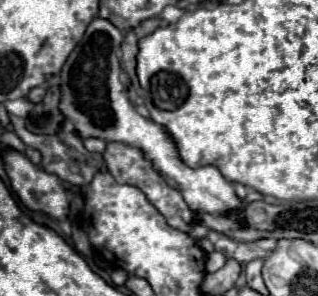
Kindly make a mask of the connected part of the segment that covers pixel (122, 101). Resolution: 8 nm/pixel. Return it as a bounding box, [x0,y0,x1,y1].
[60,17,242,215]

